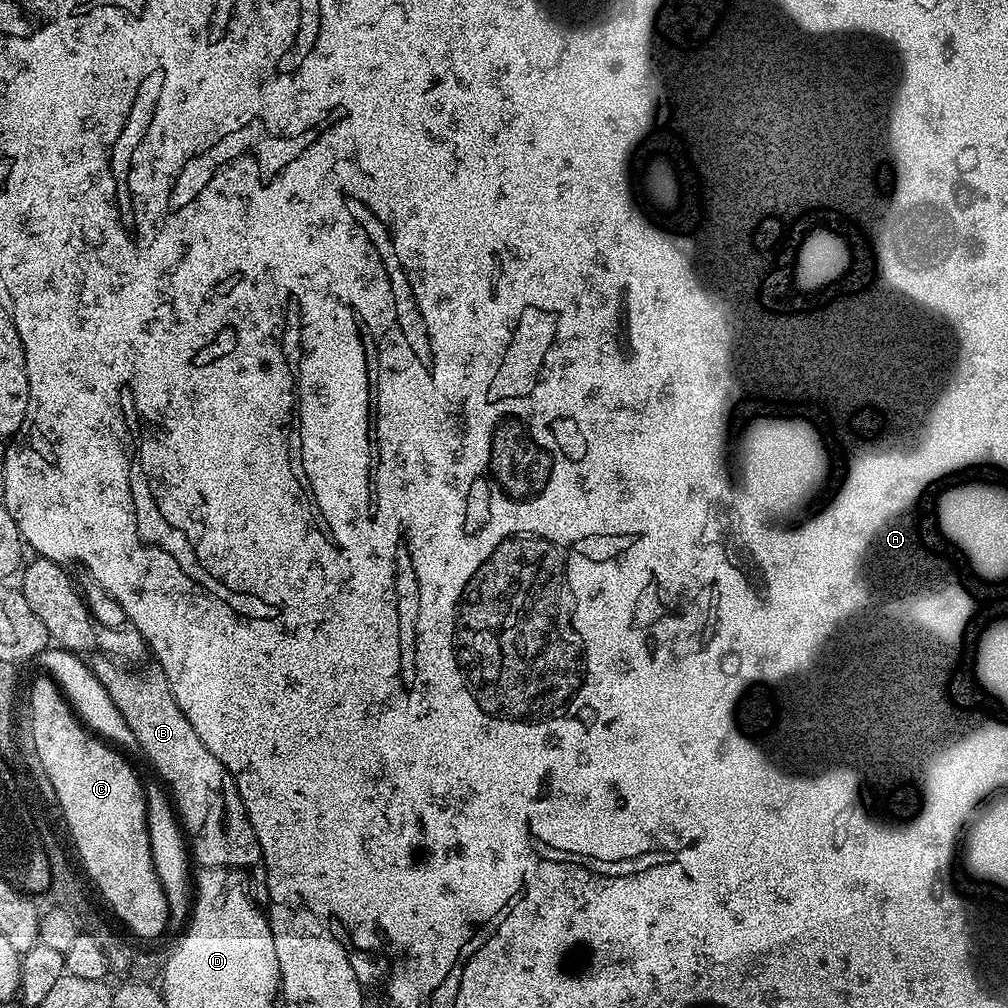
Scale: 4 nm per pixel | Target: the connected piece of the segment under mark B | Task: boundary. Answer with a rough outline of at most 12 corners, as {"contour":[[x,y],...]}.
{"contour":[[90,667],[166,785],[191,859],[262,860],[236,780],[164,671]]}

